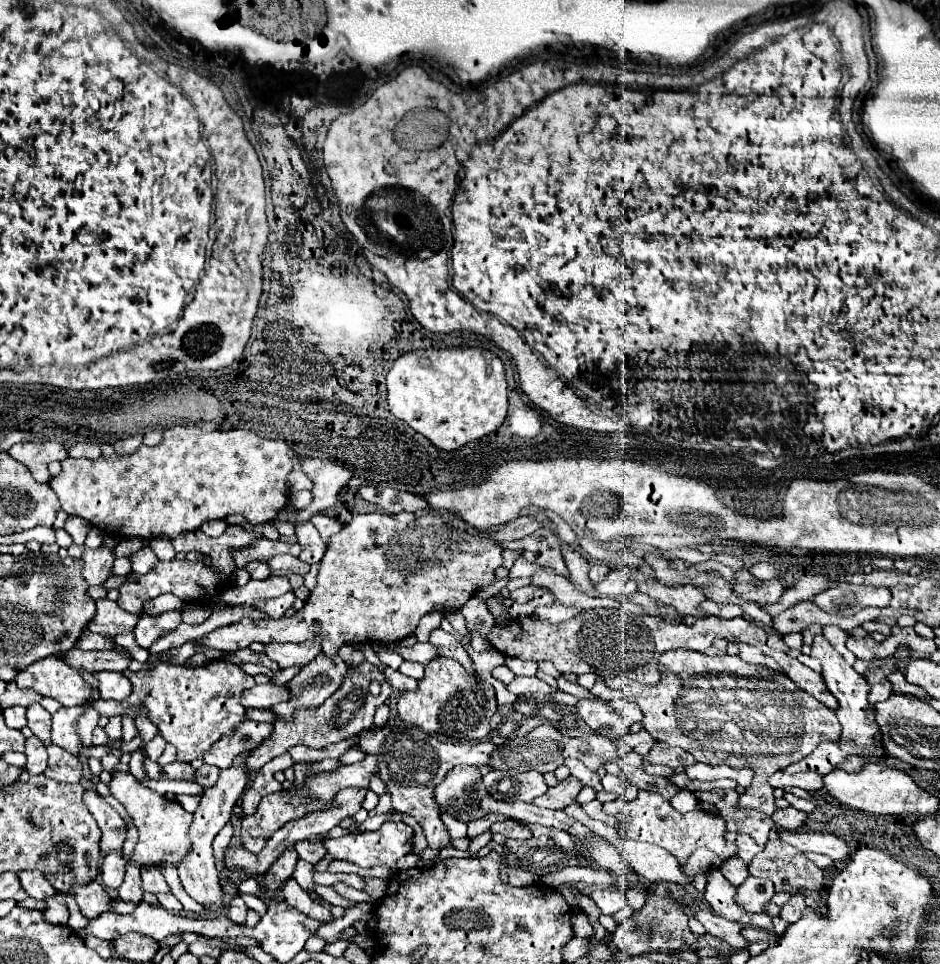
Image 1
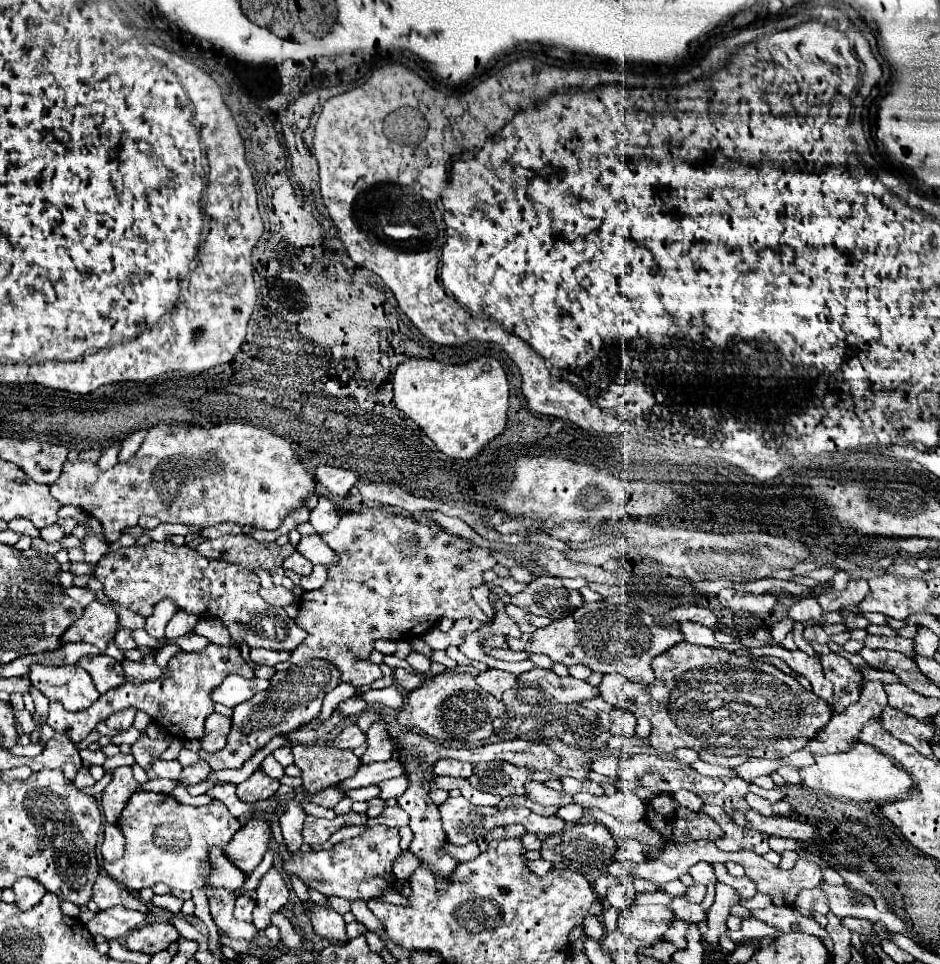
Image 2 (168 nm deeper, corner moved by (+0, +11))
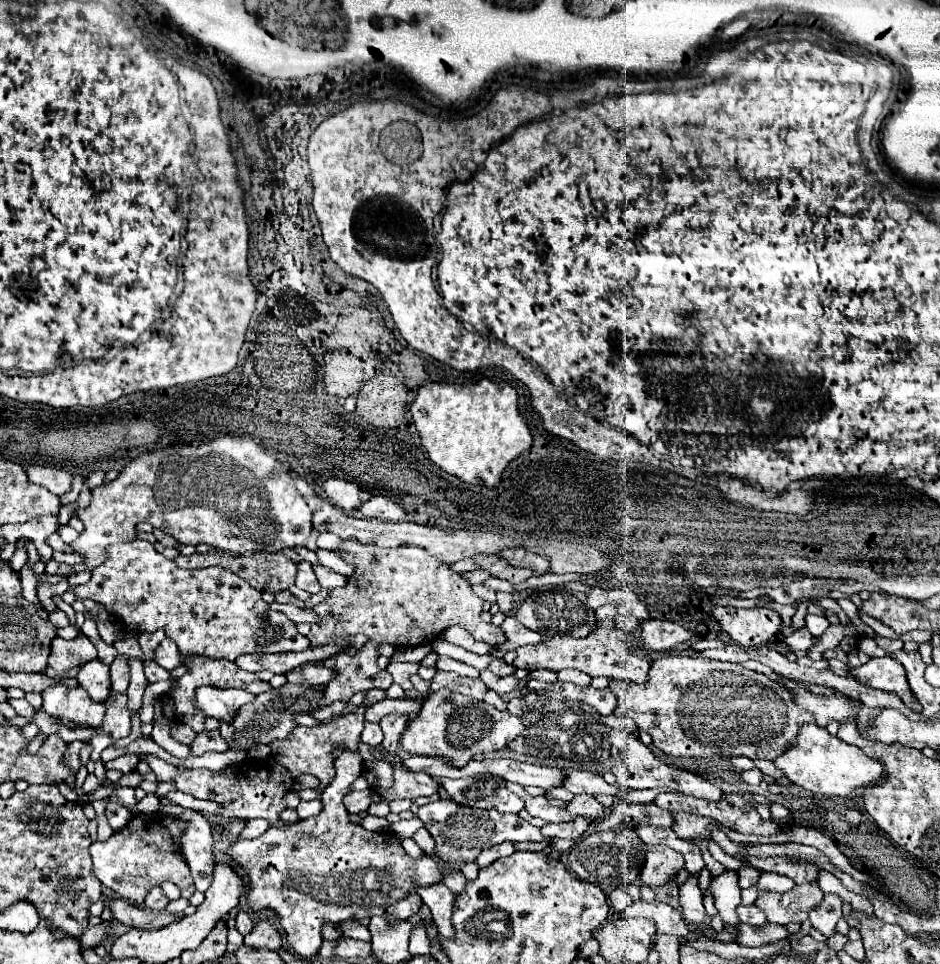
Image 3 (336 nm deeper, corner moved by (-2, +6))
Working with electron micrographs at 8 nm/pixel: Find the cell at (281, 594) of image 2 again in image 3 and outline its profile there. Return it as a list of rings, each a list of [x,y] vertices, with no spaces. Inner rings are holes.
[[[271,603],[269,605],[271,609],[275,609],[275,611],[283,611],[291,621],[295,621],[295,623],[317,623],[319,621],[319,617],[317,615],[313,615],[313,611],[311,609],[307,609],[307,607],[297,607],[297,605],[293,605],[293,603],[285,603],[285,605],[281,605],[281,603]]]

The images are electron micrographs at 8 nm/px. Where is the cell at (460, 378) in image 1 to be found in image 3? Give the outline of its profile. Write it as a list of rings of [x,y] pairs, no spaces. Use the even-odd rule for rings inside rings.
[[[481,379],[479,383],[467,383],[467,385],[427,381],[417,389],[417,397],[411,403],[409,411],[413,415],[423,447],[427,449],[429,455],[433,455],[431,459],[445,473],[457,475],[467,483],[483,483],[487,487],[499,485],[501,473],[507,467],[507,463],[517,455],[521,455],[523,451],[529,451],[531,447],[529,427],[525,425],[523,417],[517,411],[517,391],[505,381]]]

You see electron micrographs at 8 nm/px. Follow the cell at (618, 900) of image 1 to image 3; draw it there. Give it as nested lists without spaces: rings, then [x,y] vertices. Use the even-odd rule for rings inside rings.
[[[615,889],[615,891],[609,895],[609,899],[611,899],[611,905],[613,905],[613,909],[615,909],[617,913],[627,911],[627,909],[629,909],[629,905],[633,903],[633,901],[631,901],[631,897],[629,897],[629,893],[627,893],[627,891],[623,891],[623,889]]]

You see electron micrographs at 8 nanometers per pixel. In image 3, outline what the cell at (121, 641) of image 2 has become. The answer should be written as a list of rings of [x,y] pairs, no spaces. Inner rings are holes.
[[[123,653],[111,663],[111,687],[113,691],[125,691],[129,687],[129,657]]]

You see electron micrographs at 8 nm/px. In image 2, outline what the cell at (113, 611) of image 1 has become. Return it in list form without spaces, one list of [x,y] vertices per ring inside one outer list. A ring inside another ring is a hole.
[[[93,600],[83,616],[71,624],[71,628],[67,628],[67,632],[63,632],[61,636],[61,644],[69,644],[69,642],[87,642],[97,646],[101,652],[105,650],[107,642],[113,640],[115,632],[117,632],[117,614],[111,606],[99,604],[97,600]]]

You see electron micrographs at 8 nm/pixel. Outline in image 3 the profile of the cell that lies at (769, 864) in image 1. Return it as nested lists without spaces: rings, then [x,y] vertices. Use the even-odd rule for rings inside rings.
[[[817,881],[797,885],[787,893],[759,891],[755,905],[765,911],[767,921],[787,925],[791,921],[803,923],[811,909],[815,909],[823,899],[823,891]]]

